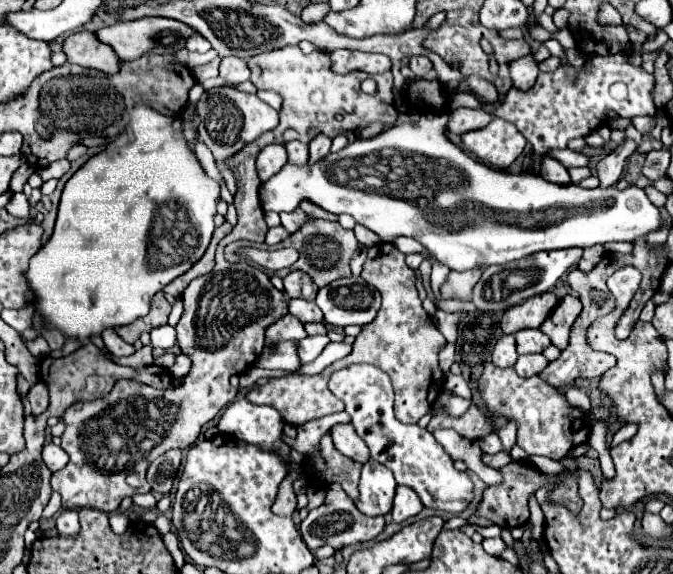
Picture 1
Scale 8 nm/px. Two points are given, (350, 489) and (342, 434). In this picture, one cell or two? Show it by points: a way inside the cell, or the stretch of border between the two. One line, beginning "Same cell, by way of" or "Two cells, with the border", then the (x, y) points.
Two cells, with the border (329, 432), (334, 446), (339, 453), (362, 464)

